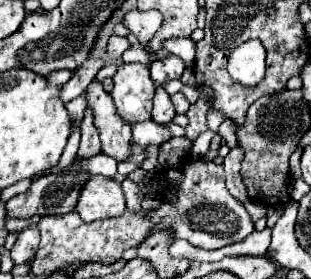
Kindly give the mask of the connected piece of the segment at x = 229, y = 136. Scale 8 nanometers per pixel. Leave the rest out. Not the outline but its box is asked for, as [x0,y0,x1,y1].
[218,119,238,149]

